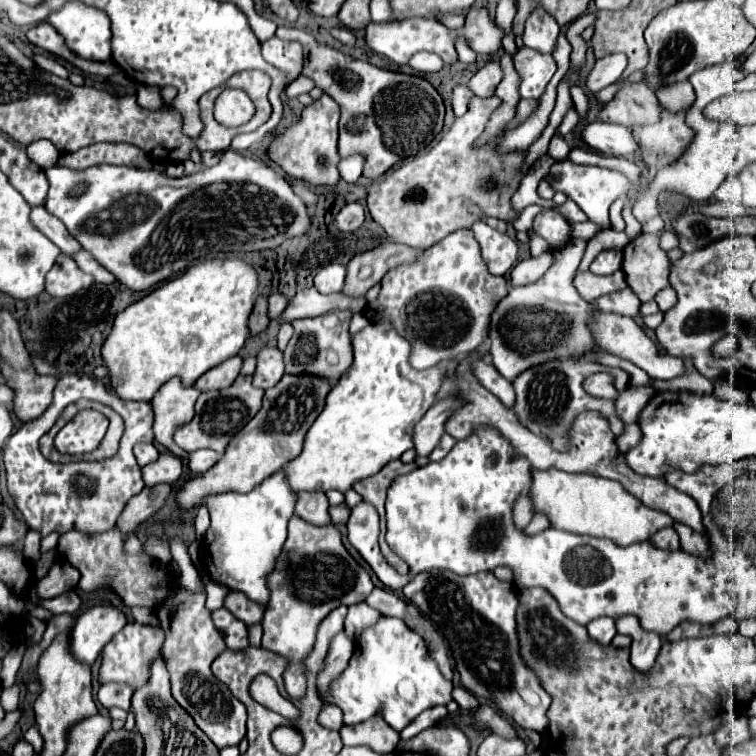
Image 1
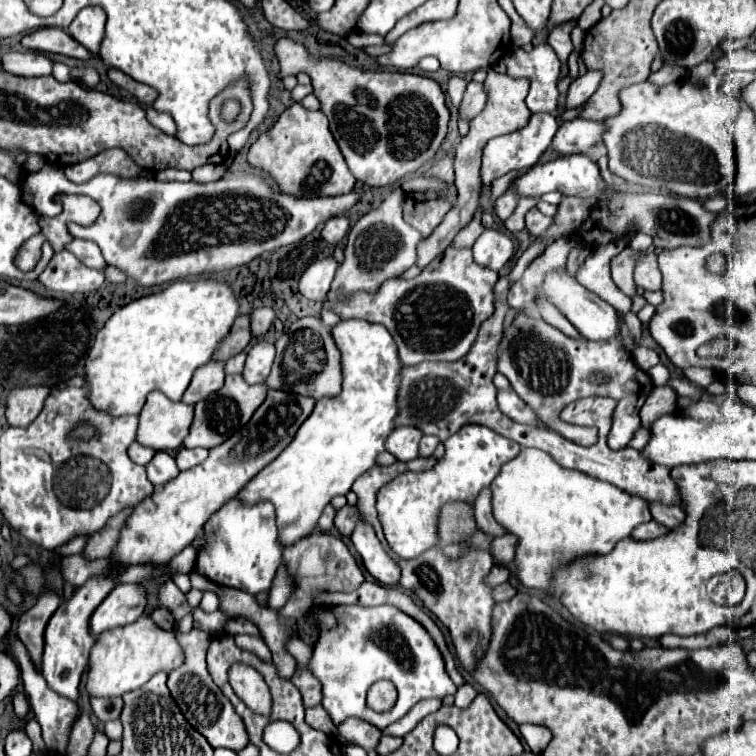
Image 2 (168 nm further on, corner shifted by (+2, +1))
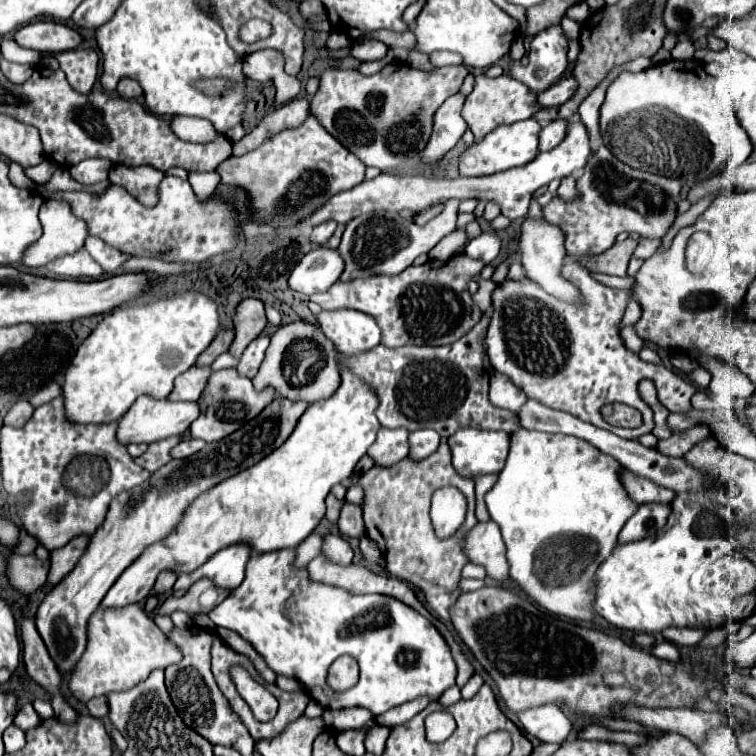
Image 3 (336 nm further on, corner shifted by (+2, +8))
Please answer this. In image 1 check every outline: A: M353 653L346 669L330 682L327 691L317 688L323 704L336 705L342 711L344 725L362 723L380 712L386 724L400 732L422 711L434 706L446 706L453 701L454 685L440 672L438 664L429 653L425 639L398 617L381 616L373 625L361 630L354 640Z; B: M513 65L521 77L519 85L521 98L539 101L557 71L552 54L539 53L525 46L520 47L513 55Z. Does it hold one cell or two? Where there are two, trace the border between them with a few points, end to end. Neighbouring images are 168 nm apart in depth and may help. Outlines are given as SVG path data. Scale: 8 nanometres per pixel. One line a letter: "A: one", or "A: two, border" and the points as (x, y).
A: one
B: one

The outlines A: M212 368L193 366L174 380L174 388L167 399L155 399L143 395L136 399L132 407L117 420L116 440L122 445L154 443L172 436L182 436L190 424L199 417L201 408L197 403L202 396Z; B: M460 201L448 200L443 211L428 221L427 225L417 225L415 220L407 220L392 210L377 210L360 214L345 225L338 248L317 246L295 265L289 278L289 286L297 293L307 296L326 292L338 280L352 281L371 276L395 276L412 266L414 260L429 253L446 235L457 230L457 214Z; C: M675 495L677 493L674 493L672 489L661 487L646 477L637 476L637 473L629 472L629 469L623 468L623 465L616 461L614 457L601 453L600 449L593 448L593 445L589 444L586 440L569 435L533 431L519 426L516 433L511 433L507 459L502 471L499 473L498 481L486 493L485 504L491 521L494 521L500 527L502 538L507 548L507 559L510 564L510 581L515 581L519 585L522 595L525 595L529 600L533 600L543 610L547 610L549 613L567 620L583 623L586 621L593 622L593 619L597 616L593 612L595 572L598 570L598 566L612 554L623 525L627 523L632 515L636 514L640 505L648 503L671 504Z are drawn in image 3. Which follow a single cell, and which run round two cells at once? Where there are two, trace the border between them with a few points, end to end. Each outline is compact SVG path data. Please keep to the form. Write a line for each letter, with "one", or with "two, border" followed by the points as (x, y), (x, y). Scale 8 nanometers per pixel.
A: two, border (166, 399), (181, 401), (196, 402)
B: two, border (338, 248), (339, 255), (344, 262), (340, 279)
C: two, border (622, 467), (619, 471), (619, 478), (627, 494), (639, 505)

